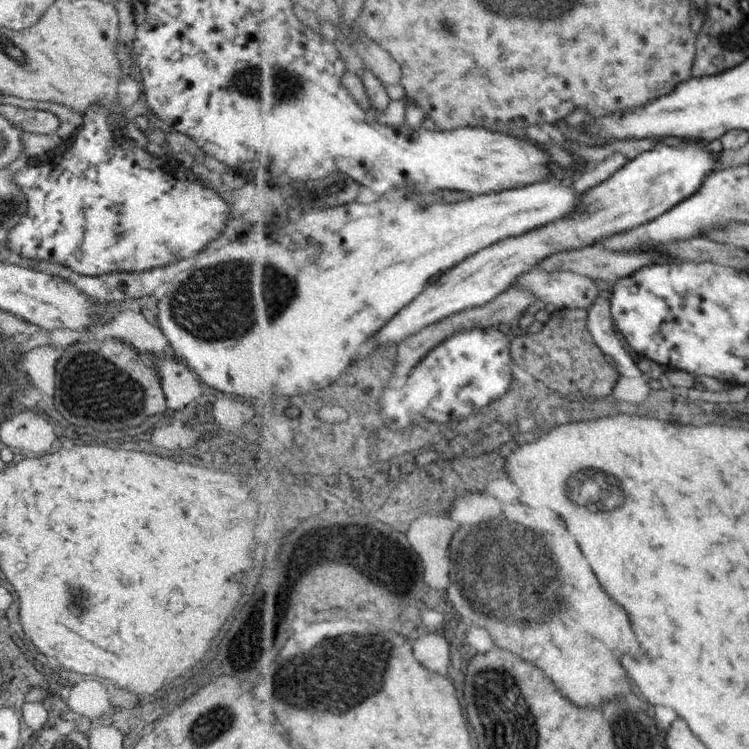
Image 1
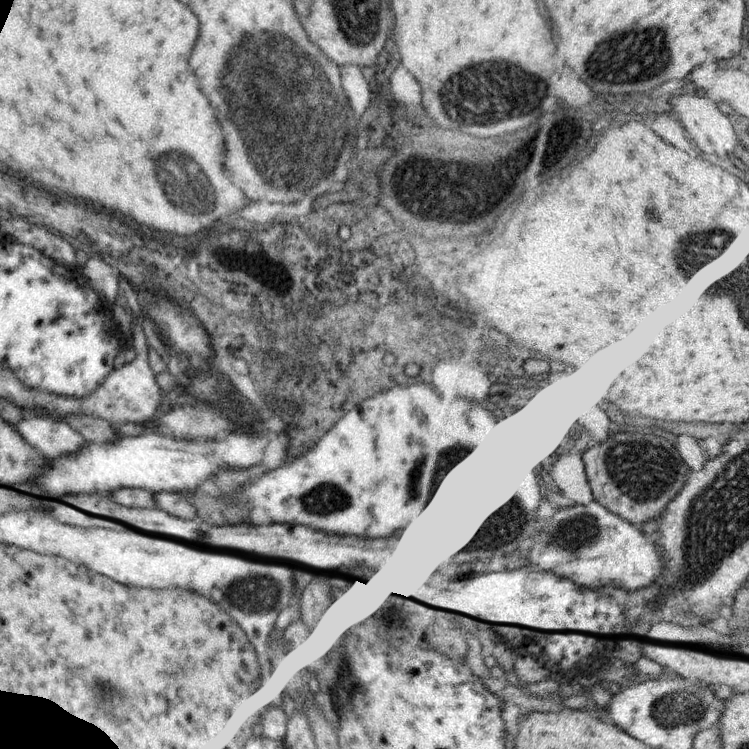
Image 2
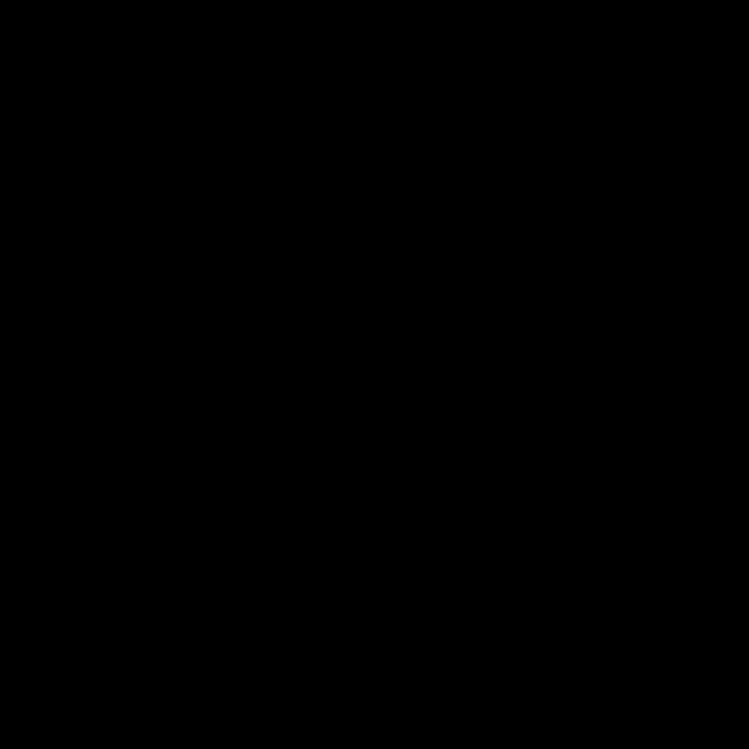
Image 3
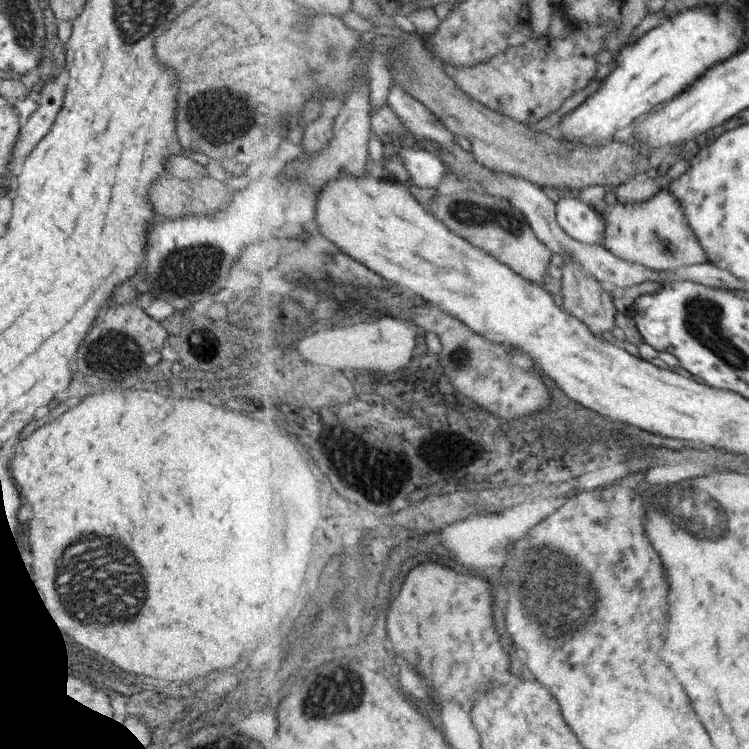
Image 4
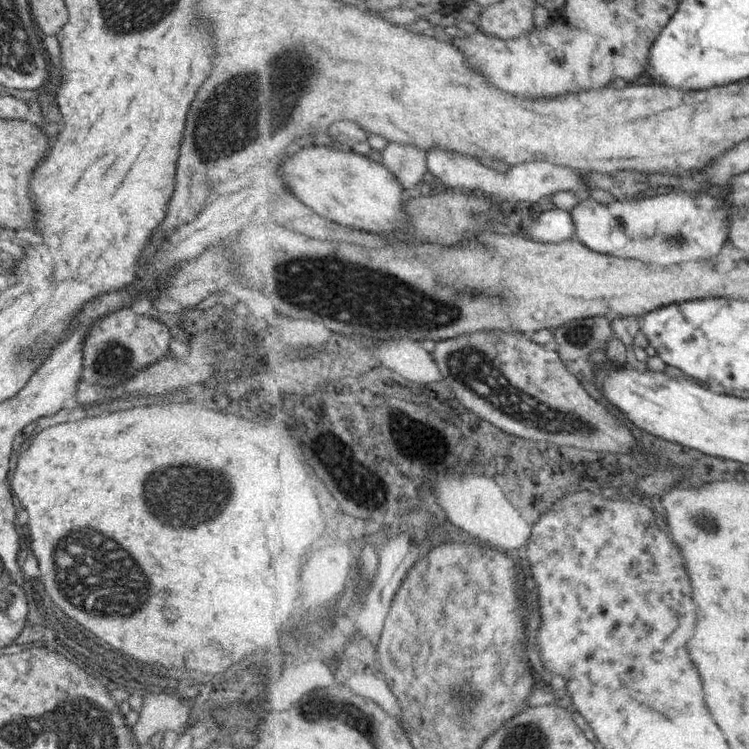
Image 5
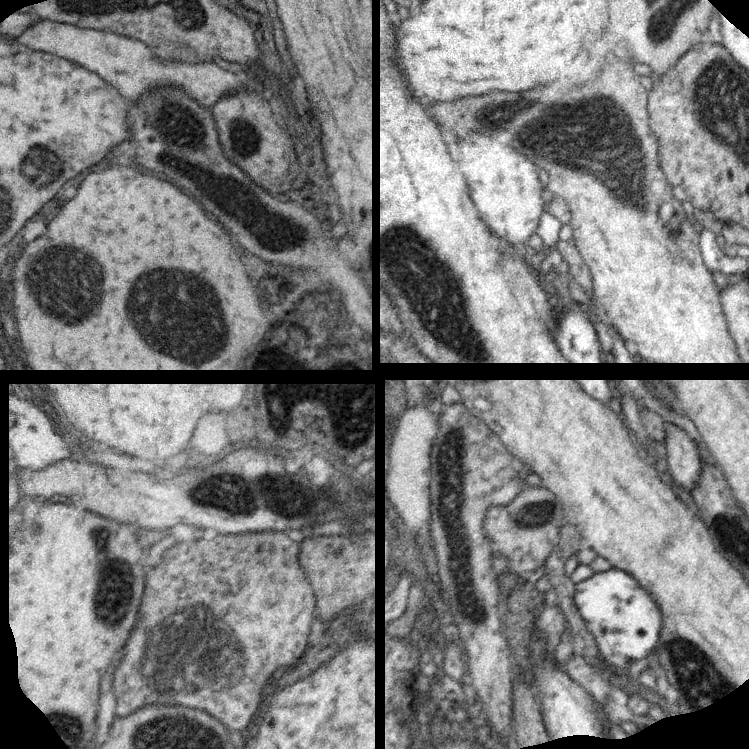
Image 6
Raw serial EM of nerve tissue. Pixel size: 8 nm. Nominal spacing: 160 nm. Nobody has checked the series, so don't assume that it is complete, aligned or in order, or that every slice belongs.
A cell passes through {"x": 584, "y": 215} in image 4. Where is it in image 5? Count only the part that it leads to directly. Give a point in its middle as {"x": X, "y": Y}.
{"x": 553, "y": 226}

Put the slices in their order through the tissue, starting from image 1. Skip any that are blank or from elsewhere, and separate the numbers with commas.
1, 2, 4, 5, 6

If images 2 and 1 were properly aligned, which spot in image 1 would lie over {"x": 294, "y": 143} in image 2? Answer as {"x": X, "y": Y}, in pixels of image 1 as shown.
{"x": 517, "y": 564}

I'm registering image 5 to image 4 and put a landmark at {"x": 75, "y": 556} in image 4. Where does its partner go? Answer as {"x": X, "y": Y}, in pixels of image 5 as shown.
{"x": 63, "y": 564}

